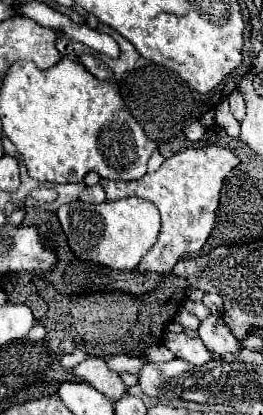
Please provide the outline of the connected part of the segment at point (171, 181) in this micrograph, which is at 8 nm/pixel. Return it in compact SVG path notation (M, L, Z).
M210 144L202 148L184 148L172 154L156 172L148 172L142 180L136 182L120 182L120 180L100 180L102 188L106 190L106 200L120 200L128 196L144 198L152 202L162 216L162 228L158 234L156 244L150 252L140 260L140 272L172 272L174 264L184 258L196 254L208 240L214 222L216 210L220 204L220 192L228 174L240 164L238 156L228 148Z

